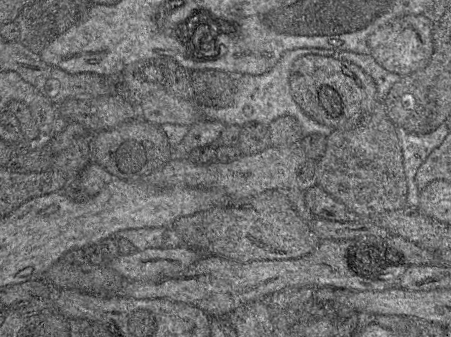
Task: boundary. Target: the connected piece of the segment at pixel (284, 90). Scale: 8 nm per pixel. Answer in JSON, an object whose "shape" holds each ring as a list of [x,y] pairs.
{"shape":[[[303,47],[286,51],[275,66],[259,75],[242,74],[236,77],[236,93],[231,105],[225,107],[202,107],[203,119],[217,120],[227,125],[238,125],[256,122],[266,126],[282,116],[292,116],[300,124],[303,132],[303,138],[310,134],[322,134],[329,136],[335,129],[321,123],[318,123],[308,116],[294,100],[289,83],[290,71],[295,60],[307,54],[318,54],[334,57],[334,53],[345,50],[334,50],[316,47]]]}

